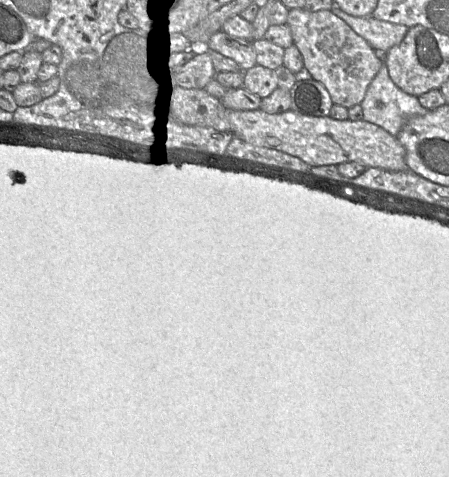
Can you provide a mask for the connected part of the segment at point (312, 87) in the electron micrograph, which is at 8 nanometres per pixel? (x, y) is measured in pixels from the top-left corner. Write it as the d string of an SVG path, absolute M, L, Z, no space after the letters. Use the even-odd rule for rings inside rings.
M315 79L296 81L290 93L291 110L312 117L330 115L333 101L321 82Z

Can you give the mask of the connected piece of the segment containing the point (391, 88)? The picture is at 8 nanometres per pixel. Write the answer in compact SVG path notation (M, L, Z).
M384 63L369 85L361 106L363 120L382 127L395 137L409 118L429 112L420 104L418 97L396 86Z

